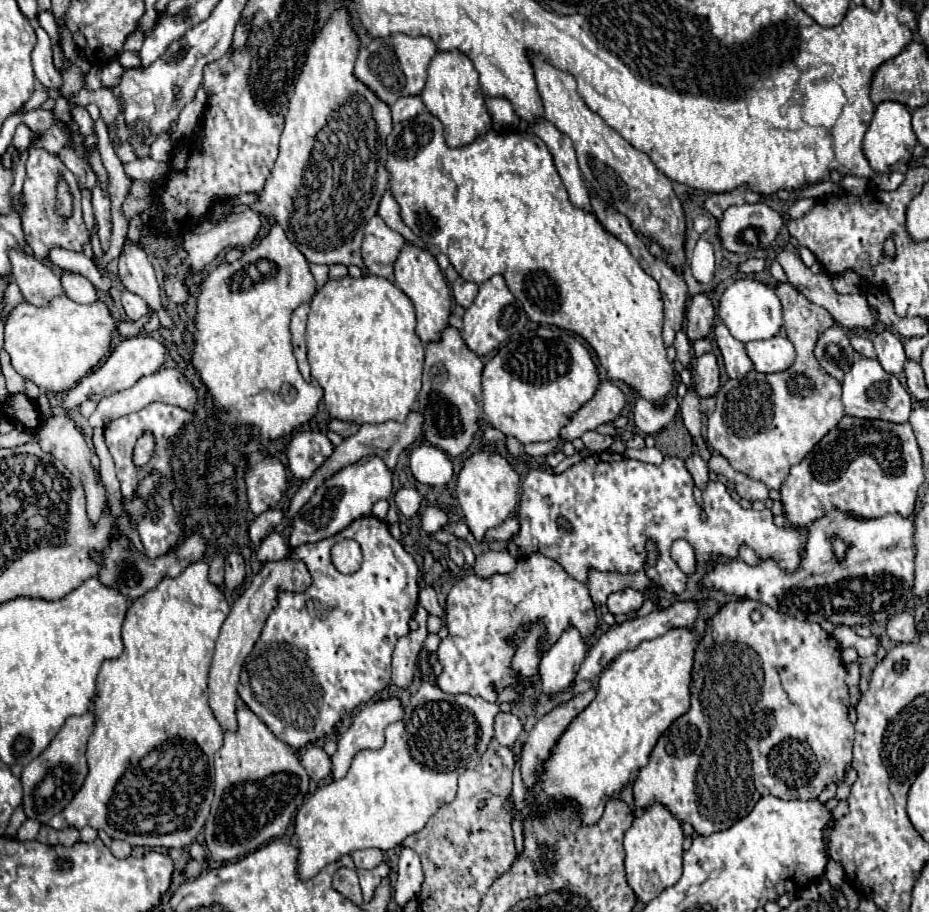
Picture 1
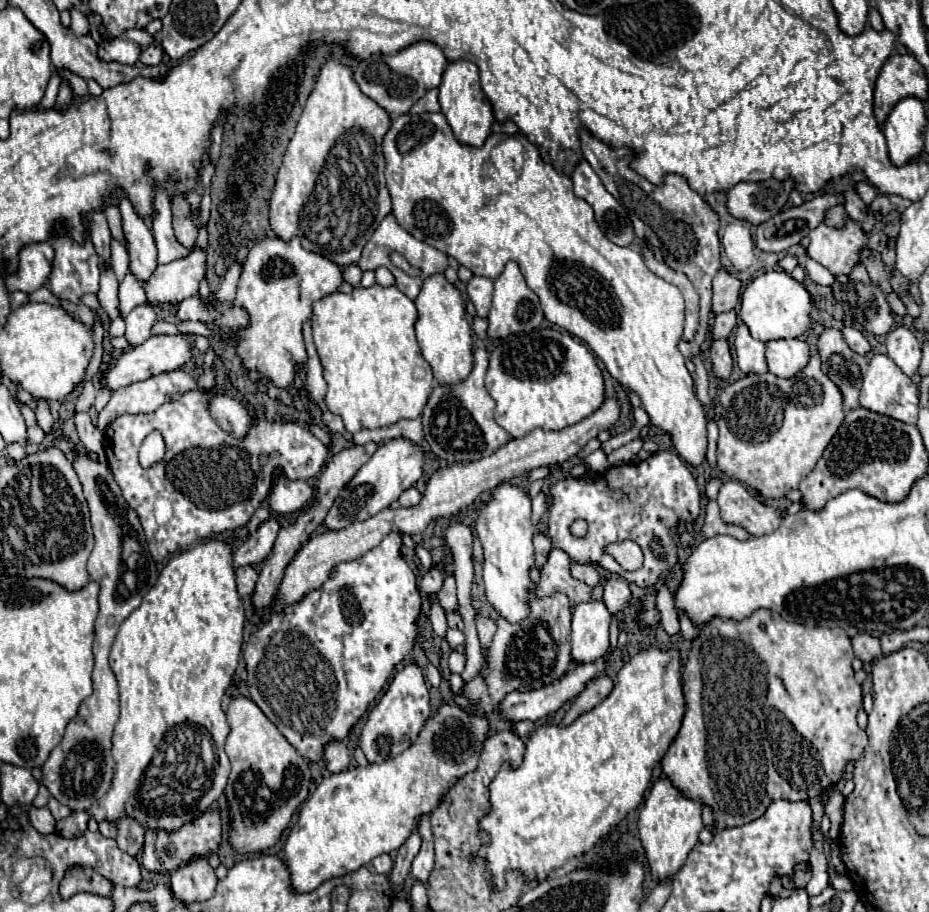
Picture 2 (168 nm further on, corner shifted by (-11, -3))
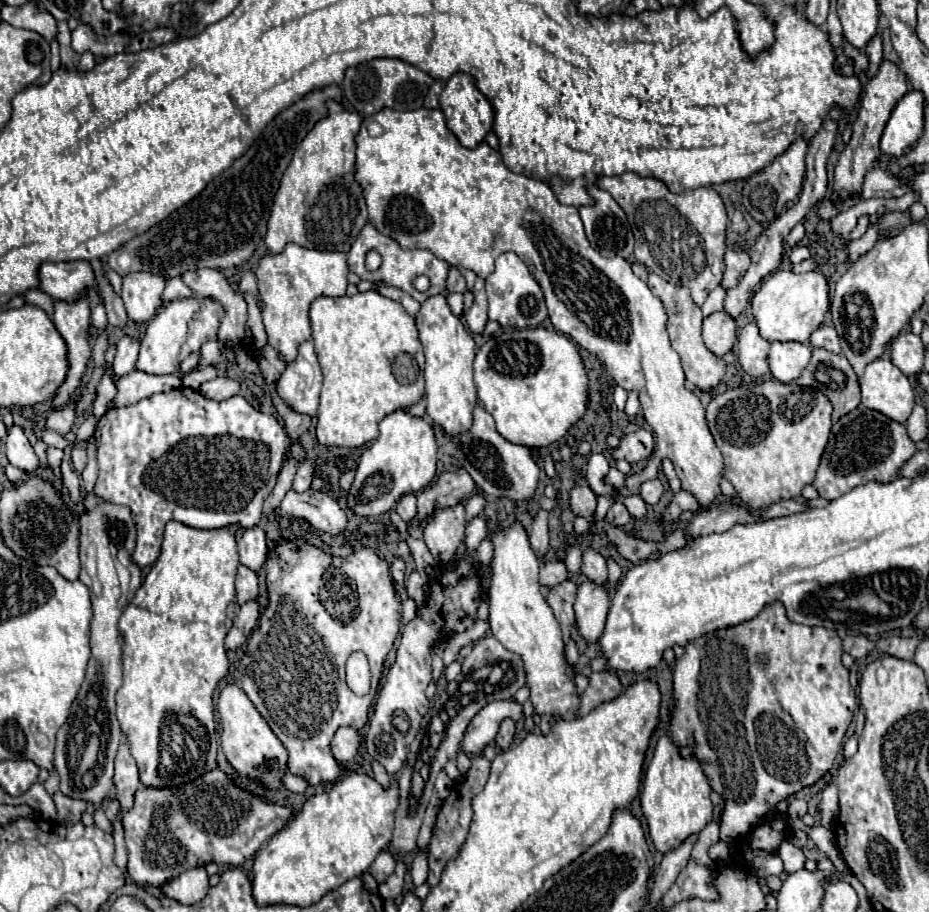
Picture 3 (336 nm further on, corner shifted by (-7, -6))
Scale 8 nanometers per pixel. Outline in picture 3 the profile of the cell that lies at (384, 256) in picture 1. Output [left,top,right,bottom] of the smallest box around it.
[348,222,450,300]

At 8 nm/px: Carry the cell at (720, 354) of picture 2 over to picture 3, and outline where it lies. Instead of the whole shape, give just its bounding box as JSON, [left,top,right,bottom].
[702,310,736,358]

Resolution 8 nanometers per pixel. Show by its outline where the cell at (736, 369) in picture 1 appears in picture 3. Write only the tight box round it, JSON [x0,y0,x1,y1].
[734,322,770,378]

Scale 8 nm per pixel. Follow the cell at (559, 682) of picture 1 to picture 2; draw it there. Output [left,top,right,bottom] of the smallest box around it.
[572,599,610,663]

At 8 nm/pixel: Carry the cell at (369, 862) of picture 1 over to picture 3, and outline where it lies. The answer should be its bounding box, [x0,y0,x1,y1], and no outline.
[370,852,396,882]

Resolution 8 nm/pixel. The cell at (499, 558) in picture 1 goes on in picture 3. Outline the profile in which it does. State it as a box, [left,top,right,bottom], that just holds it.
[540,560,568,588]

